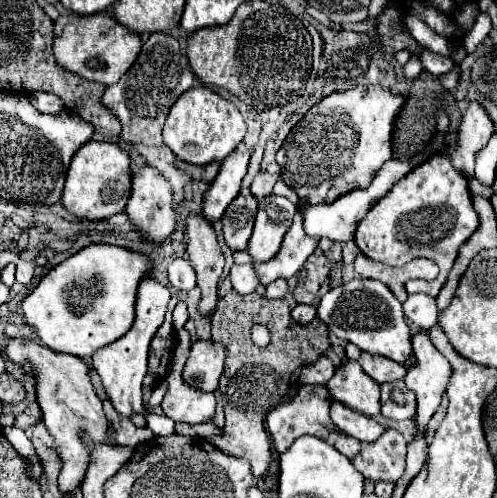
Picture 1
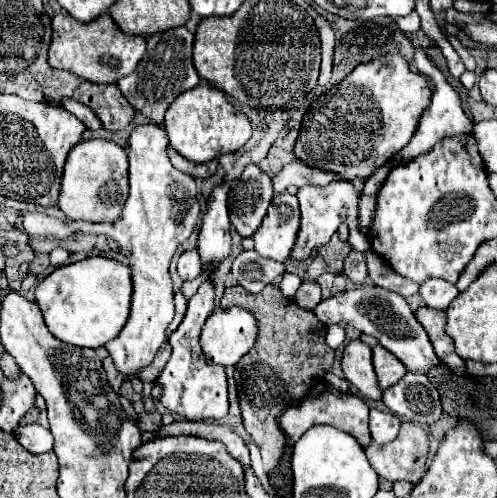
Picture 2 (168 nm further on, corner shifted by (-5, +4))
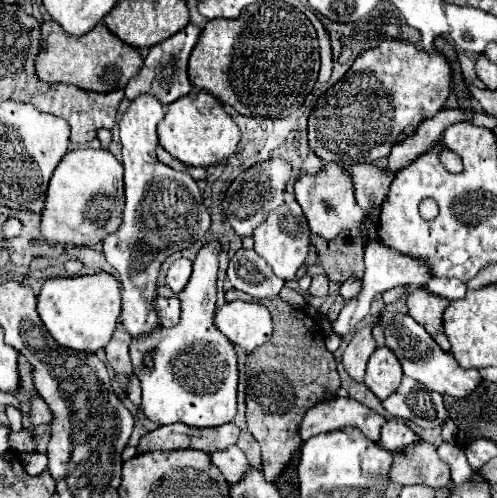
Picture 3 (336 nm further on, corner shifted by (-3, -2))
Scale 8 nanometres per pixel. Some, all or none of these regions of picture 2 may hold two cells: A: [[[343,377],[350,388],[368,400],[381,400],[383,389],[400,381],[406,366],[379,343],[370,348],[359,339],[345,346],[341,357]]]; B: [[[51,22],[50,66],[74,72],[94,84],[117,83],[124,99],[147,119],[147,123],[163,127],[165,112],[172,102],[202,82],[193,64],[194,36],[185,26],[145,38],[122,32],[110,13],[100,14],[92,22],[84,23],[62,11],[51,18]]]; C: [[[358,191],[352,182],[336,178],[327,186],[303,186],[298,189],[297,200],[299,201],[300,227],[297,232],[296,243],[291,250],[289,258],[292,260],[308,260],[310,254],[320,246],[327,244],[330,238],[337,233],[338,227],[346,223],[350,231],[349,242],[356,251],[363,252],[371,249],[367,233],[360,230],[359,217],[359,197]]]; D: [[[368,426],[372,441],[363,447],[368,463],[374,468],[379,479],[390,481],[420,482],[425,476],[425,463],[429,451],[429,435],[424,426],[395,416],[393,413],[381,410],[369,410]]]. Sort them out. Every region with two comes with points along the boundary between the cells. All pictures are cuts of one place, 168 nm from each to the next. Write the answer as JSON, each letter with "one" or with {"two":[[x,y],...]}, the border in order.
{"A":{"two":[[371,348],[372,367],[379,385],[383,388]]},"B":{"two":[[147,38],[146,49],[139,62],[129,74],[122,77],[117,83]]},"C":"one","D":{"two":[[402,420],[397,433],[390,441],[386,443],[372,441]]}}

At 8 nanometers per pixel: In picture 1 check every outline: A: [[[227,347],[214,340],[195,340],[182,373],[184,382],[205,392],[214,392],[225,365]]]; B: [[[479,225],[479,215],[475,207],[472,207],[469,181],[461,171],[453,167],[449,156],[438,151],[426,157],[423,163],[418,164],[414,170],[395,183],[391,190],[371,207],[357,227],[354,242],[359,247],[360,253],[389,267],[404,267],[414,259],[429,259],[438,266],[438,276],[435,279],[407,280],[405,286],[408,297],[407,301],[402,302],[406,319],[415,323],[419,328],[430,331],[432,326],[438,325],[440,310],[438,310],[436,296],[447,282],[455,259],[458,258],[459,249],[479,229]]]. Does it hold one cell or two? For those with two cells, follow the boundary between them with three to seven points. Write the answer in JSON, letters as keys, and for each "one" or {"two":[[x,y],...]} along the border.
{"A":"one","B":{"two":[[408,295],[414,292],[423,292],[435,297]]}}

